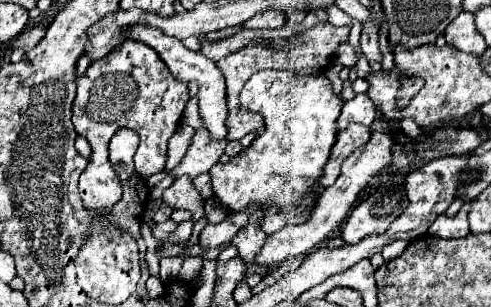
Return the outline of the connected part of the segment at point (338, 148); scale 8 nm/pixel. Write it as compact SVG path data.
M349 124L349 128L337 132L337 140L333 144L333 152L329 164L325 164L325 180L321 180L321 188L331 186L341 170L341 164L357 150L369 142L371 128L363 124Z

